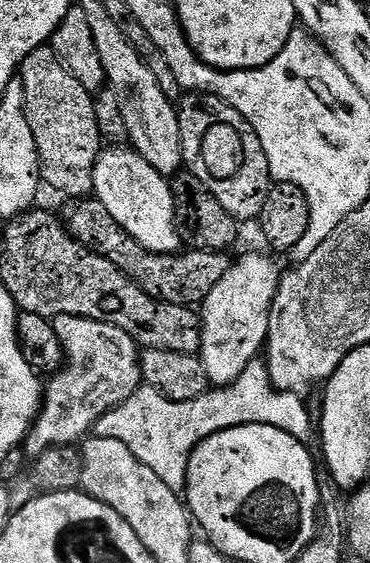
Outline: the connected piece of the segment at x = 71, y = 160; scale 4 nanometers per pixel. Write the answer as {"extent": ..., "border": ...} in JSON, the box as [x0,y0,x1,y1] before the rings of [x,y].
{"extent":[17,47,101,199],"border":[[[50,47],[30,53],[17,77],[23,83],[25,119],[29,119],[29,131],[33,131],[37,143],[42,184],[64,193],[62,196],[67,199],[88,196],[95,188],[93,171],[101,152],[95,97],[73,79]]]}

